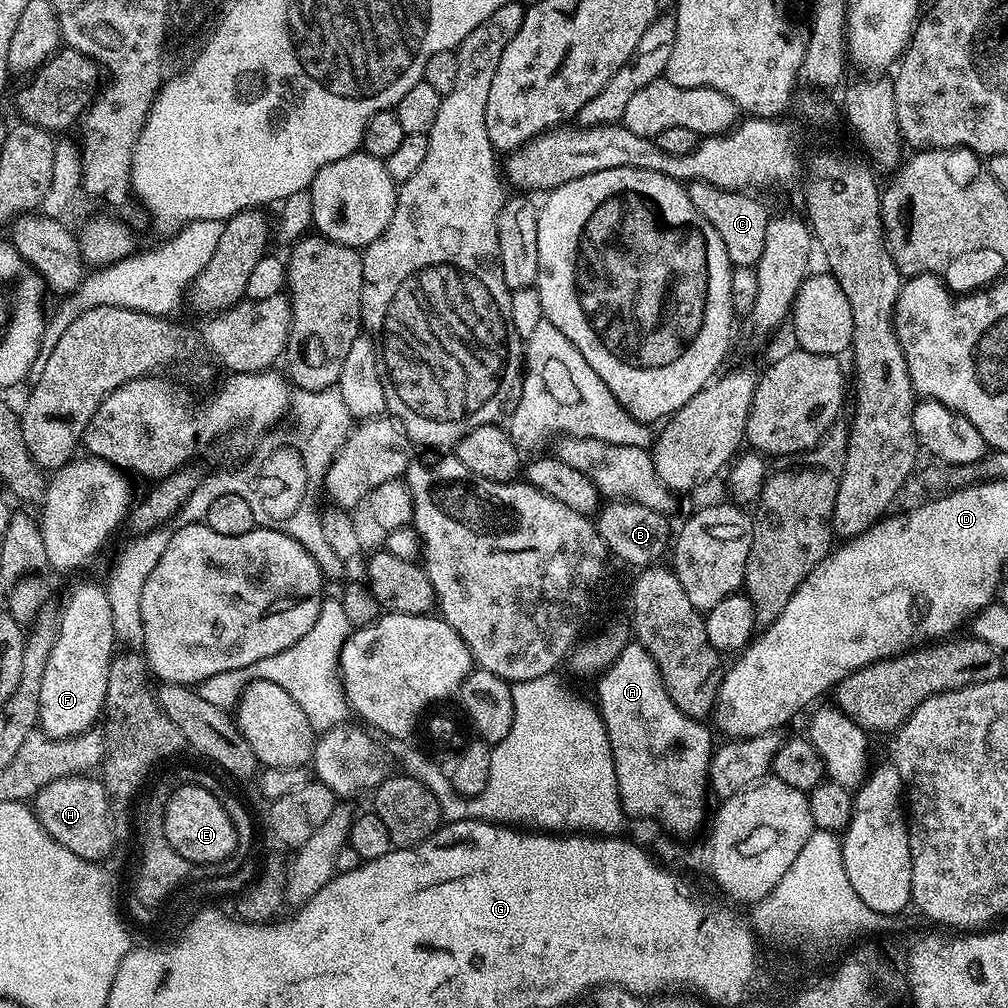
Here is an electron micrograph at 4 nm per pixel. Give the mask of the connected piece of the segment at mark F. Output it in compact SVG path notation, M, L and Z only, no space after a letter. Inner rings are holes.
M84 582L76 585L68 594L68 601L64 604L64 609L59 609L58 612L58 627L56 629L56 641L54 642L54 650L50 650L50 662L46 662L46 674L42 674L42 694L40 695L40 718L38 721L39 727L43 732L54 739L68 739L71 736L80 735L83 732L91 729L96 719L99 718L100 712L105 711L106 705L106 678L110 670L110 662L114 655L114 647L117 643L116 631L114 630L114 614L110 610L110 598L108 597L107 587L103 583L94 584L92 582Z

